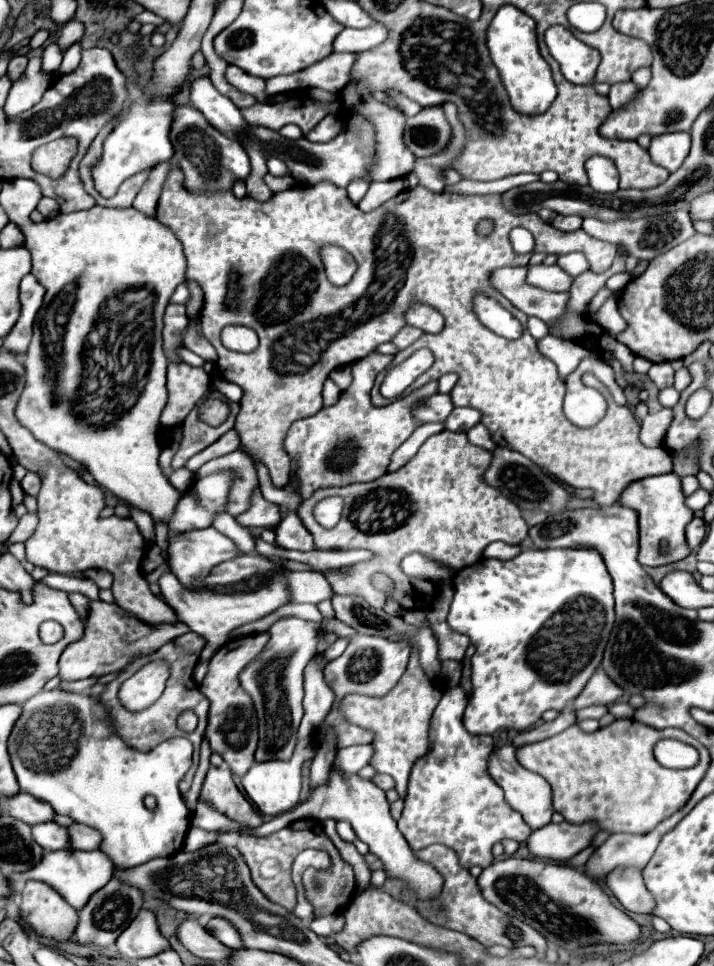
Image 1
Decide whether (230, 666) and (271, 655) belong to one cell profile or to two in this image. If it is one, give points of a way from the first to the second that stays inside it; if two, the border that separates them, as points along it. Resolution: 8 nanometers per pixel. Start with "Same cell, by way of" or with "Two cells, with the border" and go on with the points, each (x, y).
Two cells, with the border (246, 691), (240, 684), (239, 675), (241, 669), (244, 669), (246, 664), (251, 662), (264, 649), (266, 642), (269, 640), (269, 634), (266, 631)

